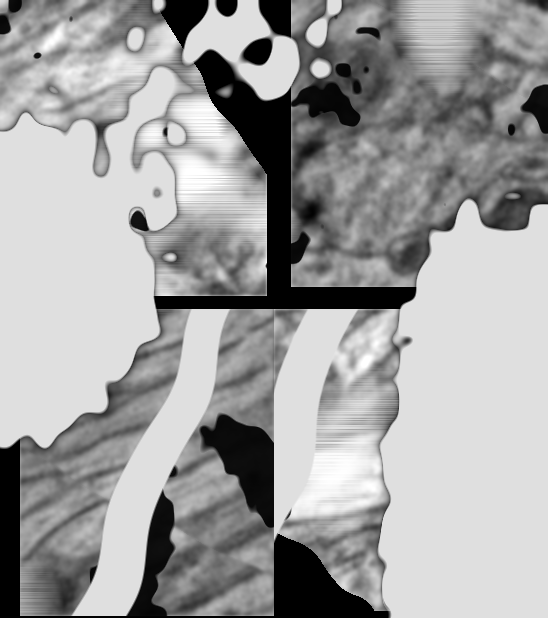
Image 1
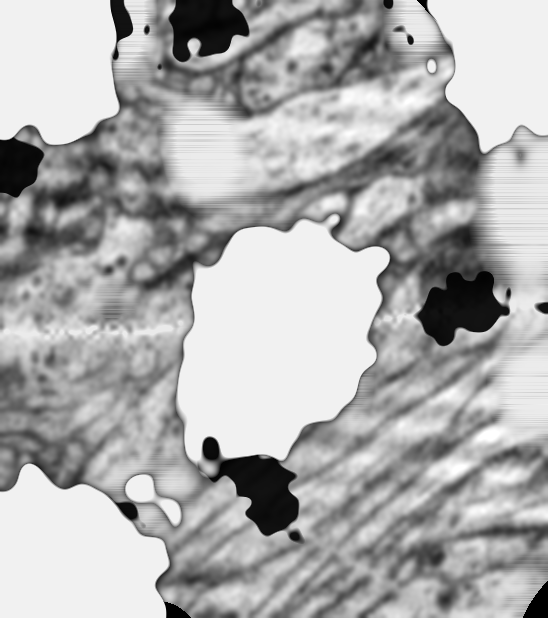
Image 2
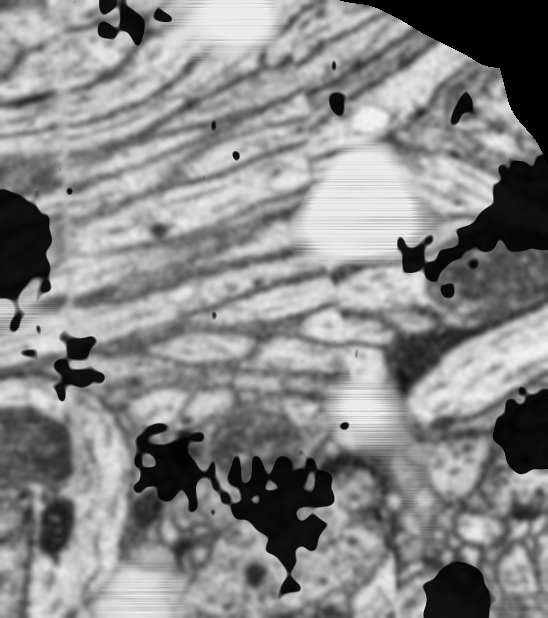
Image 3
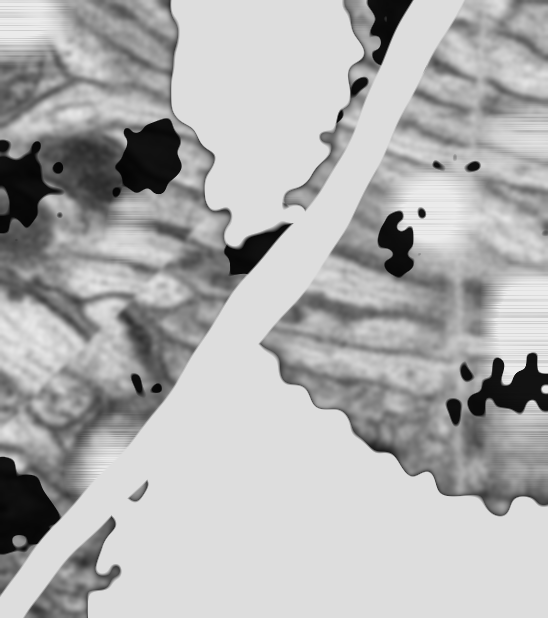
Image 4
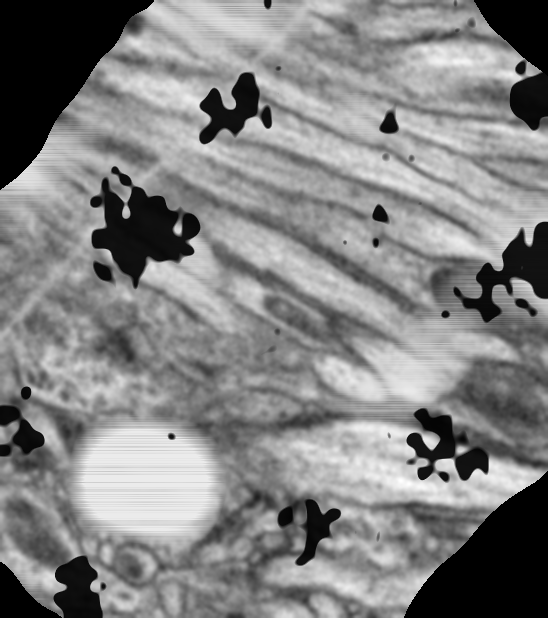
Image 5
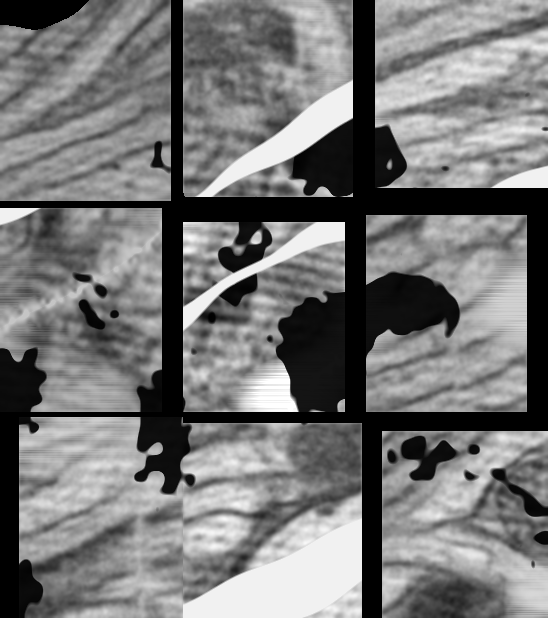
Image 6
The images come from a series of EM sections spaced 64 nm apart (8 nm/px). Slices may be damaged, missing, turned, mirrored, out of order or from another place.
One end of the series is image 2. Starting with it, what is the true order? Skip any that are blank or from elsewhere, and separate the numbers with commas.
2, 5, 4, 6, 1, 3

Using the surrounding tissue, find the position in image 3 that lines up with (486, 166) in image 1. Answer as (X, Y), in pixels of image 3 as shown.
(216, 601)

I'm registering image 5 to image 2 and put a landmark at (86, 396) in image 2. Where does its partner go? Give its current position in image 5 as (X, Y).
(55, 279)

